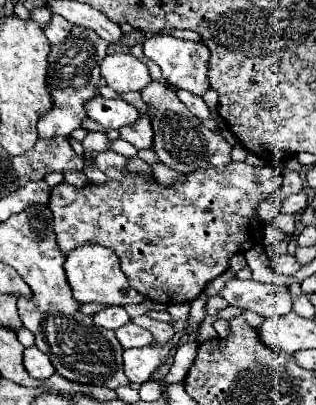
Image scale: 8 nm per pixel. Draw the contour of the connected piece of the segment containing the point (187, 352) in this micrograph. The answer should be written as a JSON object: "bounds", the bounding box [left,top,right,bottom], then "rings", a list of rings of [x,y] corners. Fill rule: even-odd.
{"bounds":[164,341,198,385],"rings":[[[190,341],[190,343],[184,343],[176,349],[176,355],[174,355],[174,365],[170,369],[176,369],[176,371],[170,371],[164,379],[164,385],[168,383],[180,383],[184,381],[194,357],[196,357],[196,349],[198,349],[198,343],[196,341]]]}

